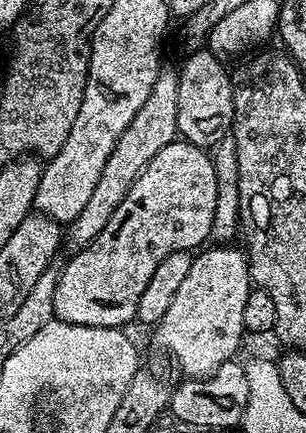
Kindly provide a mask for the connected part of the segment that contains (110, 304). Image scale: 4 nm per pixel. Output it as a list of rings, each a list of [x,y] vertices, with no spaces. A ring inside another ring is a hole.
[[[175,138],[146,169],[132,182],[132,190],[116,206],[116,214],[108,218],[108,226],[96,234],[87,248],[73,253],[58,273],[54,315],[66,324],[96,326],[97,328],[122,328],[138,315],[140,294],[152,282],[156,266],[173,252],[190,252],[203,247],[210,240],[212,218],[216,216],[216,170],[211,153],[181,138]]]

